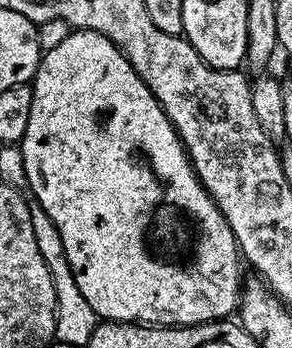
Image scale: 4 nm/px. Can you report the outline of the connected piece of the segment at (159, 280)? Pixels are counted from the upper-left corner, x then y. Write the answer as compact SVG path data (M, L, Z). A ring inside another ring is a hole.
M71 29L70 34L64 36L60 44L56 44L56 48L43 53L32 85L32 113L28 116L28 128L20 143L24 168L28 172L28 184L32 184L32 194L36 196L44 212L48 212L52 224L56 224L64 256L76 280L76 288L80 288L84 300L88 300L92 312L96 312L99 319L107 322L136 322L148 326L200 326L204 322L229 319L240 305L240 293L244 285L244 276L240 274L244 259L236 236L228 220L214 203L214 197L194 171L194 163L190 161L182 139L168 120L164 108L132 68L130 61L122 55L116 43L95 30Z

